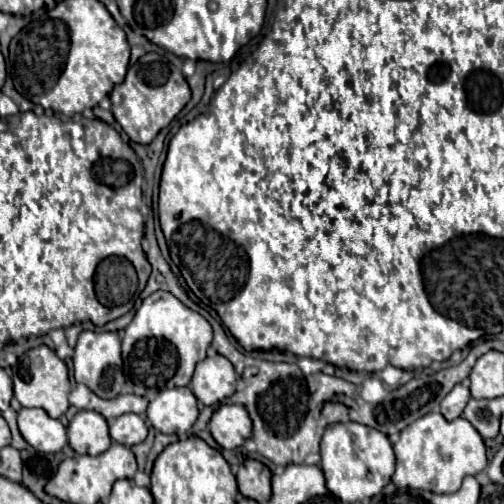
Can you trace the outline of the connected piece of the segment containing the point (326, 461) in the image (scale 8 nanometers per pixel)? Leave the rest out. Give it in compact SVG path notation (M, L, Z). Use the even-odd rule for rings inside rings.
M360 423L330 425L322 437L320 455L320 467L326 475L326 487L344 503L356 503L380 493L380 489L388 485L396 467L396 457L388 437Z

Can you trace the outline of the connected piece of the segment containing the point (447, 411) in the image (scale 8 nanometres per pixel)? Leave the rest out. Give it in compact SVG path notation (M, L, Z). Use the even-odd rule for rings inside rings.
M456 385L444 399L442 399L442 415L446 421L454 421L462 415L466 403L470 401L470 391L466 385Z

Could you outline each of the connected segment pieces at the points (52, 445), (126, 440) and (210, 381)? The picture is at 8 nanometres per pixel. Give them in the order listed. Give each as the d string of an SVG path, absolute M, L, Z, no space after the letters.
M26 409L18 411L18 429L22 437L40 453L56 453L68 443L66 429L58 419L48 417L44 409Z
M124 413L110 421L110 437L124 447L142 443L146 435L148 435L148 429L144 425L144 419L136 413Z
M212 353L196 365L190 389L204 405L218 405L234 395L236 371L226 357Z

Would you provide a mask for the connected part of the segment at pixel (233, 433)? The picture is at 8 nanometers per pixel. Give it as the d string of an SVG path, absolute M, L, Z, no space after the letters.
M220 405L214 411L208 429L222 449L236 449L252 435L252 423L242 405Z

